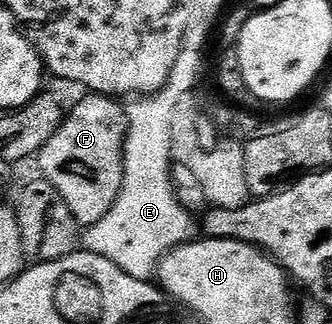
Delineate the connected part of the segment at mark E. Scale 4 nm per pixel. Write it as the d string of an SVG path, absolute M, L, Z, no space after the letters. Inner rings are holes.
M139 97L130 103L127 107L129 128L125 134L123 185L107 217L84 232L83 247L99 257L107 257L107 261L119 265L123 273L149 281L168 251L194 238L195 219L183 205L179 205L171 181L173 118L169 115L169 107L145 107Z

